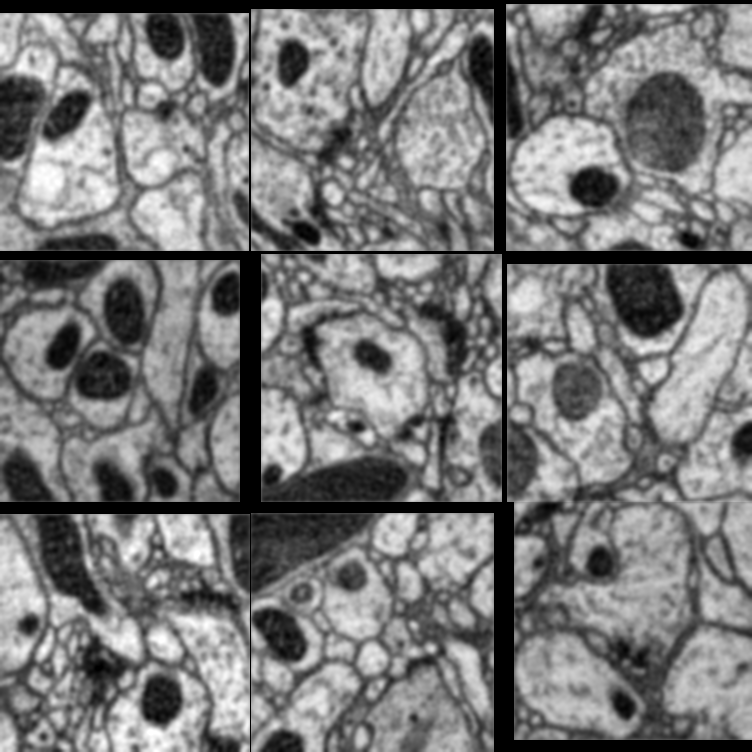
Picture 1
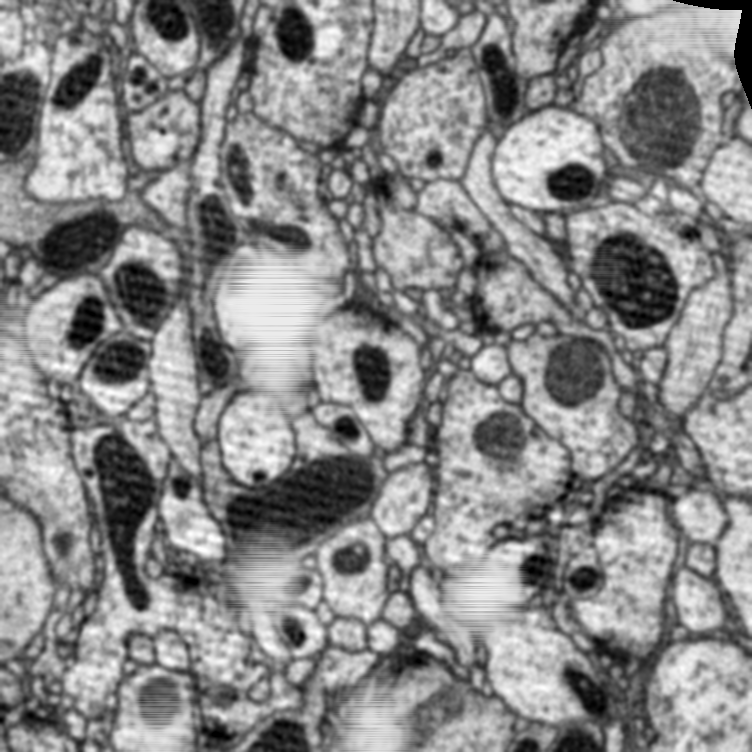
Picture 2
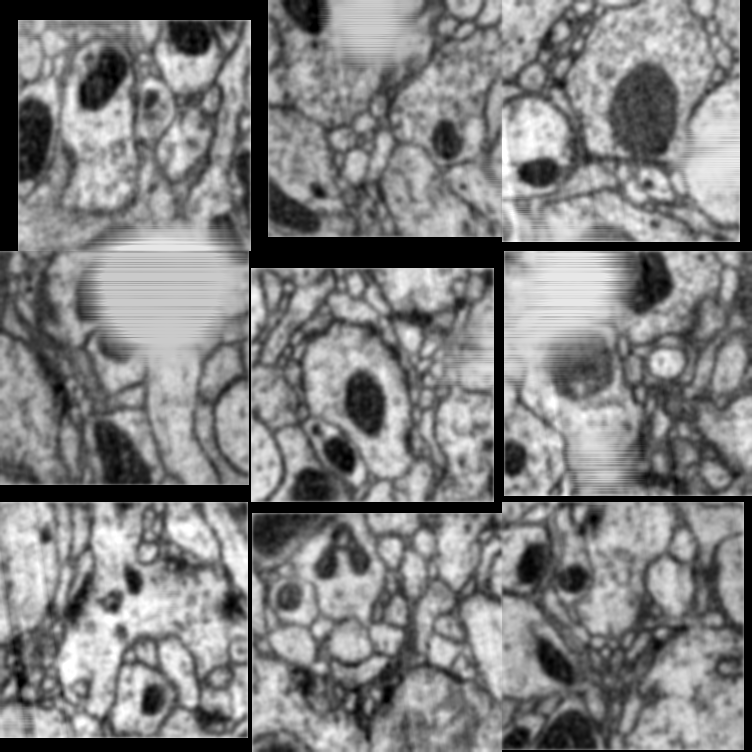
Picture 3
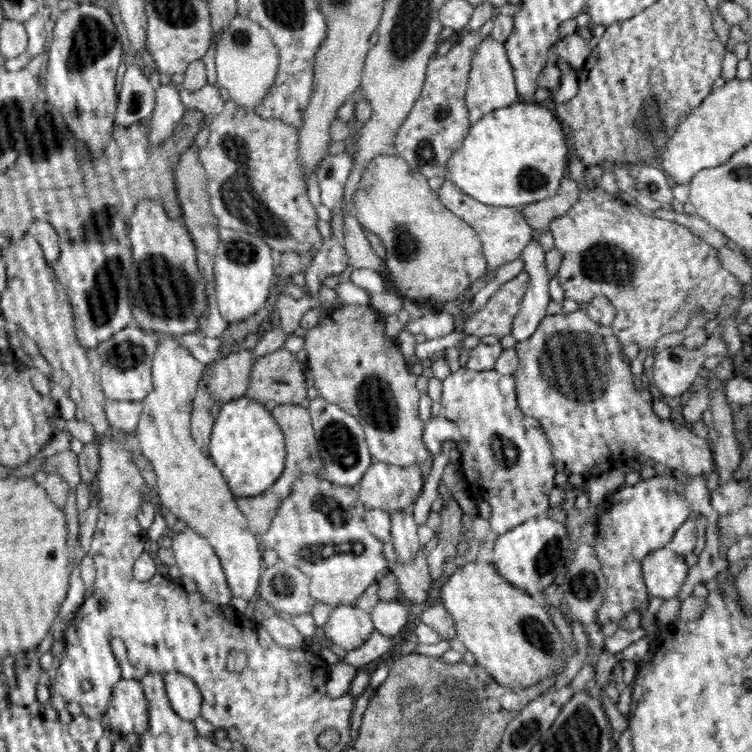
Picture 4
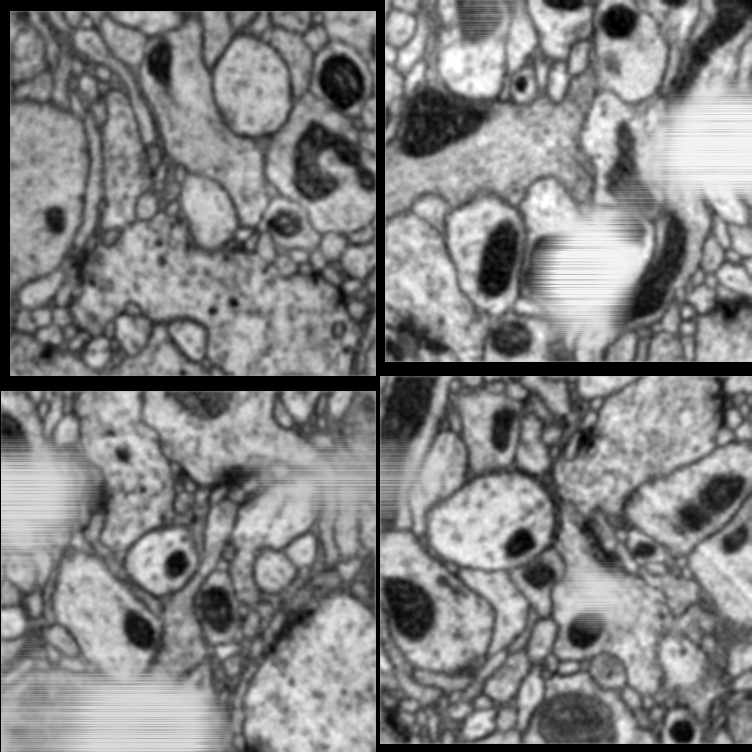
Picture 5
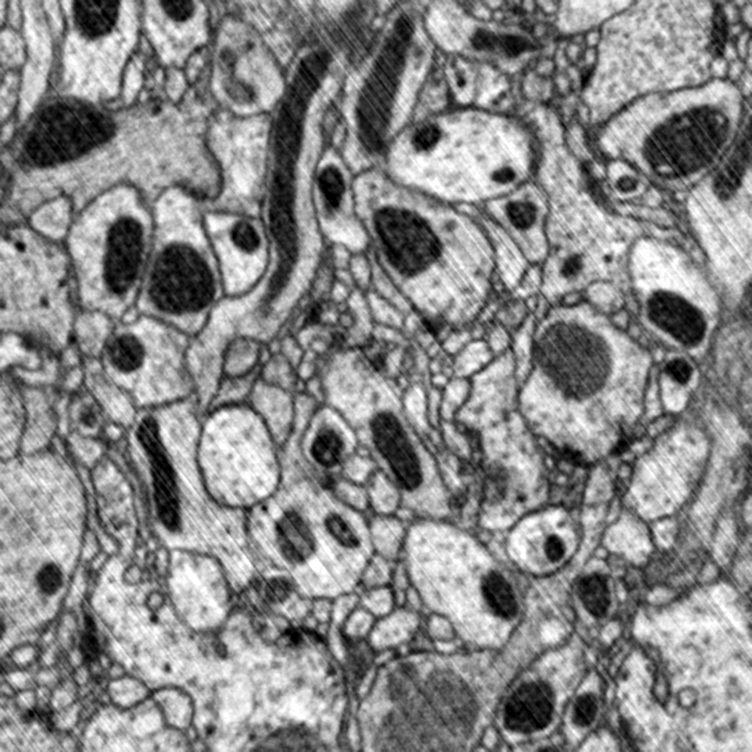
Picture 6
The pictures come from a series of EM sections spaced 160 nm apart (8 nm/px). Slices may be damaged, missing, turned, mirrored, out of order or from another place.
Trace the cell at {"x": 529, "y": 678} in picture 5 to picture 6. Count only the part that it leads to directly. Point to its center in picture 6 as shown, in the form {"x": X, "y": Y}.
{"x": 522, "y": 346}

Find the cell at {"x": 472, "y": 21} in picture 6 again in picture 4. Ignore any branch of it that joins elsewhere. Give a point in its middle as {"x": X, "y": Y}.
{"x": 491, "y": 85}

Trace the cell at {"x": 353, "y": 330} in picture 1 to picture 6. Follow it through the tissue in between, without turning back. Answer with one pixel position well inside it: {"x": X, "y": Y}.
{"x": 357, "y": 387}

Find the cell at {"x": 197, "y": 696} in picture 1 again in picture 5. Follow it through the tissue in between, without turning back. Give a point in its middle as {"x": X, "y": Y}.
{"x": 132, "y": 332}

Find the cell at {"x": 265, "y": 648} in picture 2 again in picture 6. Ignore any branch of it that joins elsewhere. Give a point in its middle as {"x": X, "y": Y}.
{"x": 164, "y": 442}

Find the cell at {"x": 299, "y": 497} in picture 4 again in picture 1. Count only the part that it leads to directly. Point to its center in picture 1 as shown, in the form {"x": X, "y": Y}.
{"x": 358, "y": 601}

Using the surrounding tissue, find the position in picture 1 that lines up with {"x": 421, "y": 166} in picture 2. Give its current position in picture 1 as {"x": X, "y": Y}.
{"x": 413, "y": 175}

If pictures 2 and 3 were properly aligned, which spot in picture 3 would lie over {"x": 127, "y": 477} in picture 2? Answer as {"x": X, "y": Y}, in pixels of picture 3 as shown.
{"x": 125, "y": 460}

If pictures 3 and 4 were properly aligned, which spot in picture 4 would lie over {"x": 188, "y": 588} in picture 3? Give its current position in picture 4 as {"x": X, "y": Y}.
{"x": 191, "y": 602}

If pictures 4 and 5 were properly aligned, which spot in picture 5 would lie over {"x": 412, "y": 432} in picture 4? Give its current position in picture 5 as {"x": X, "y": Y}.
{"x": 36, "y": 447}

